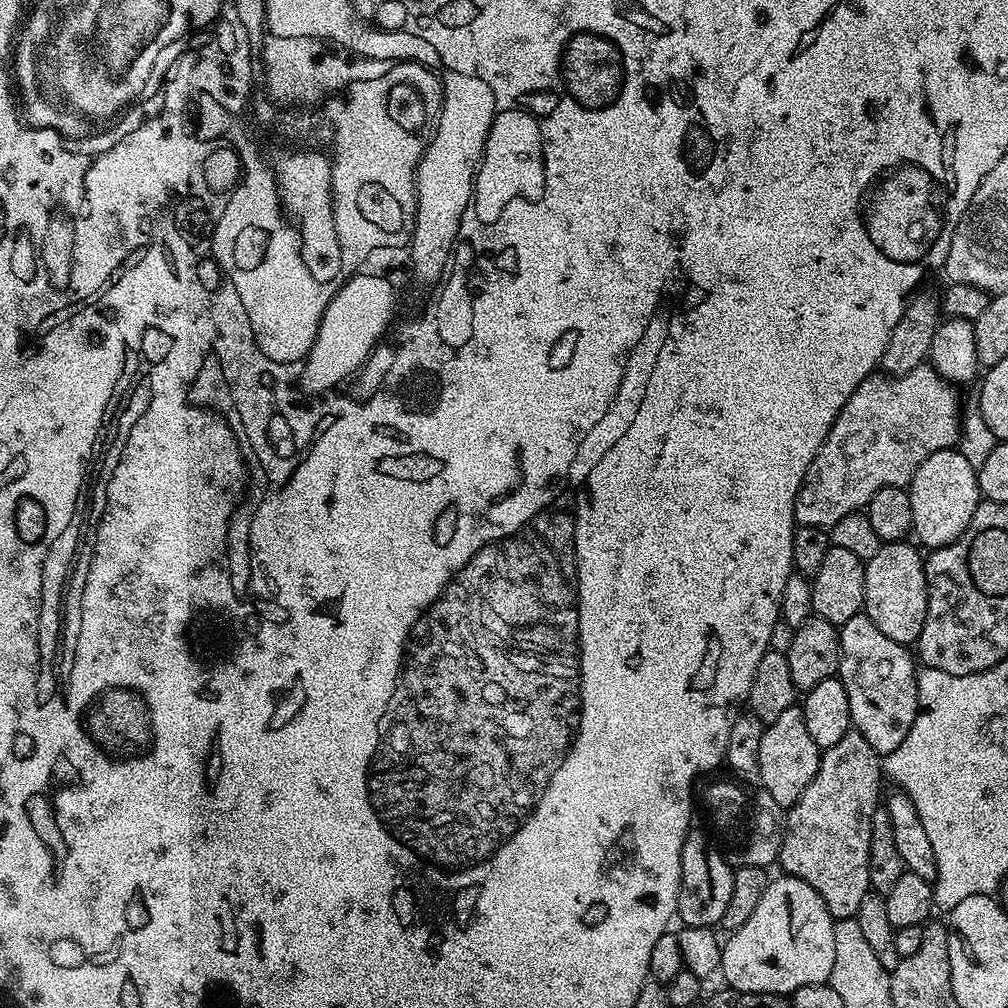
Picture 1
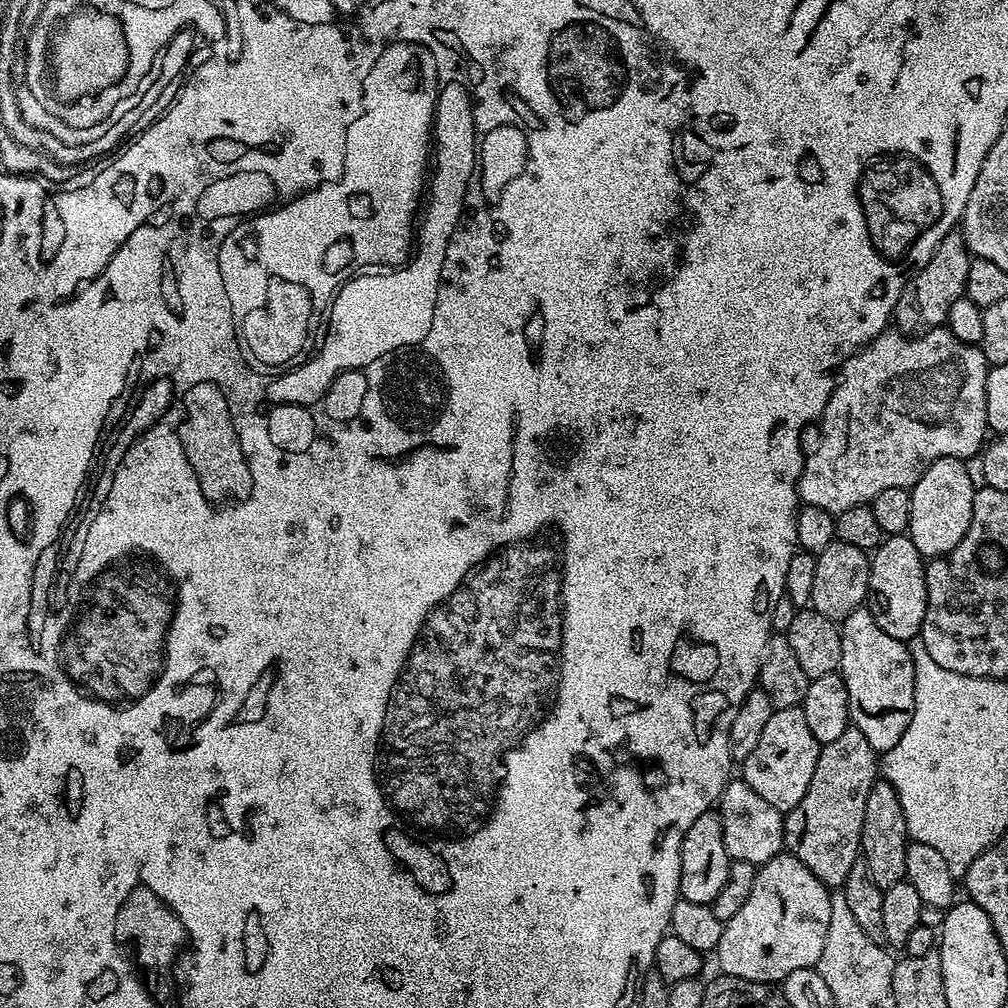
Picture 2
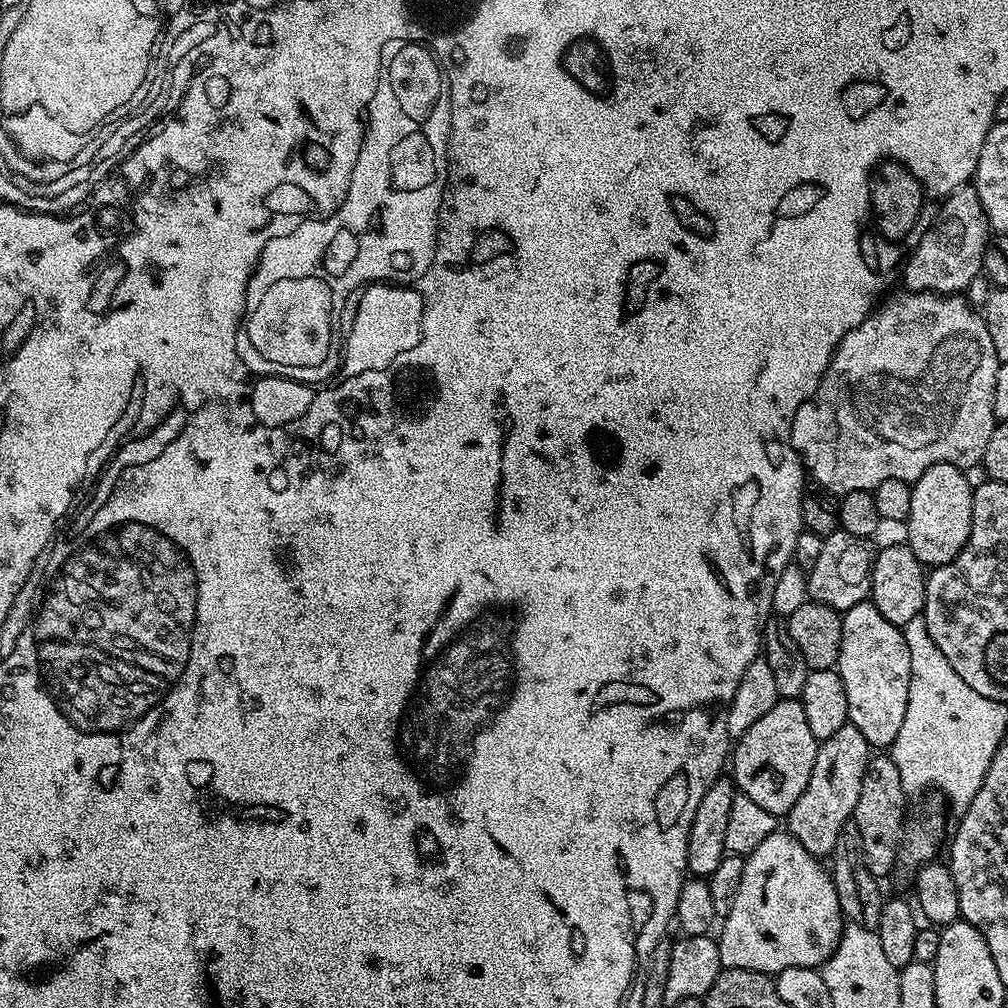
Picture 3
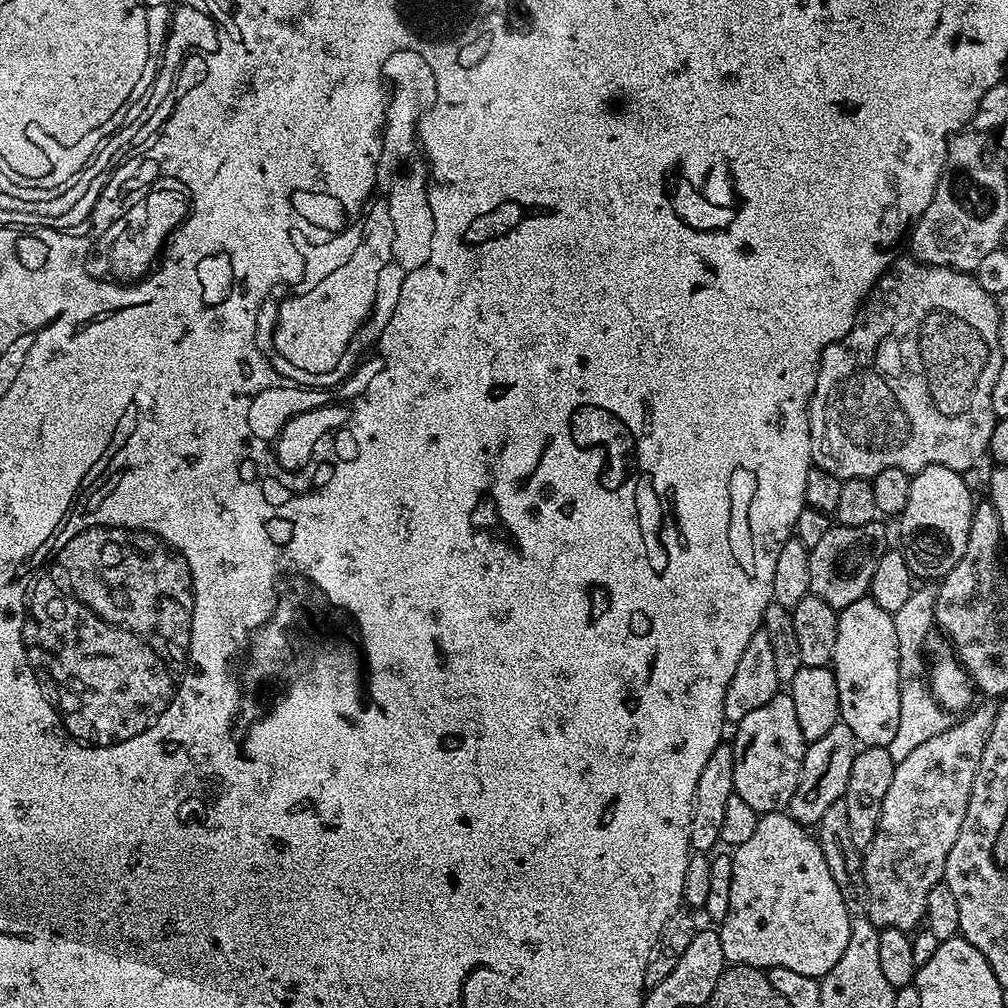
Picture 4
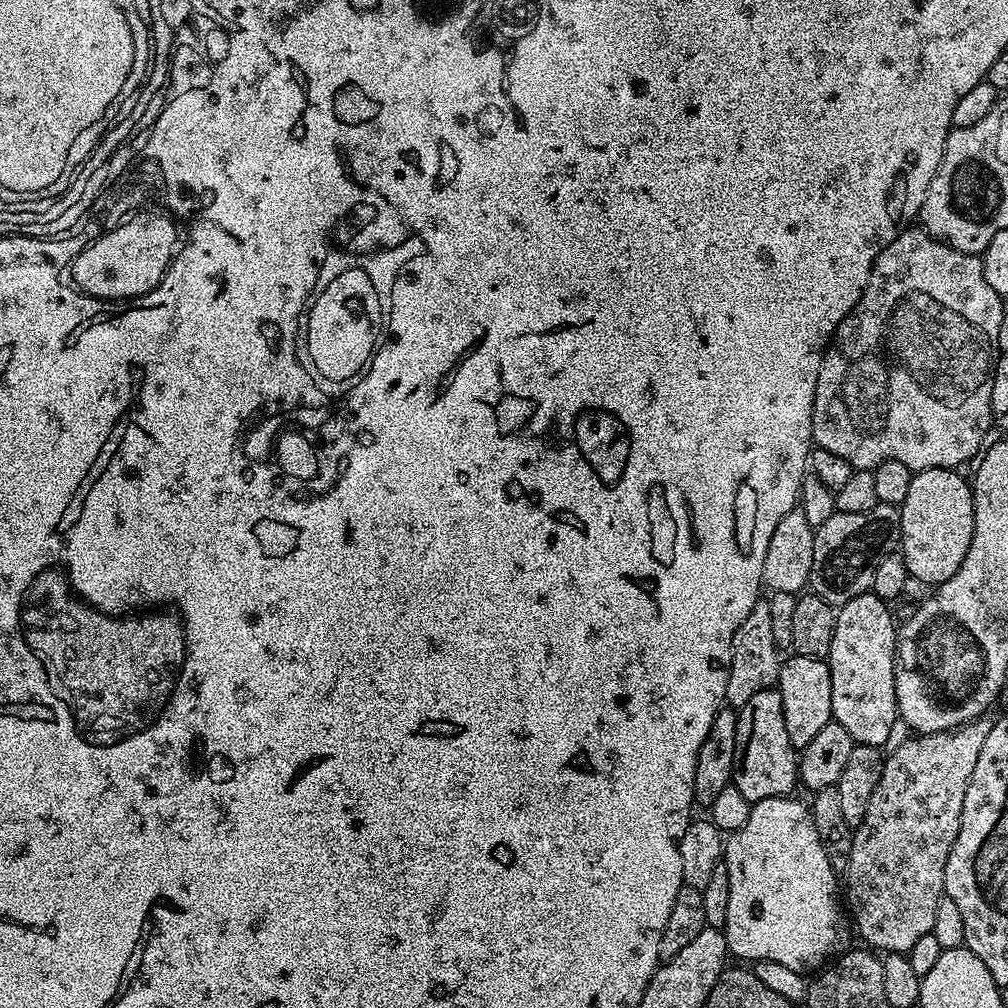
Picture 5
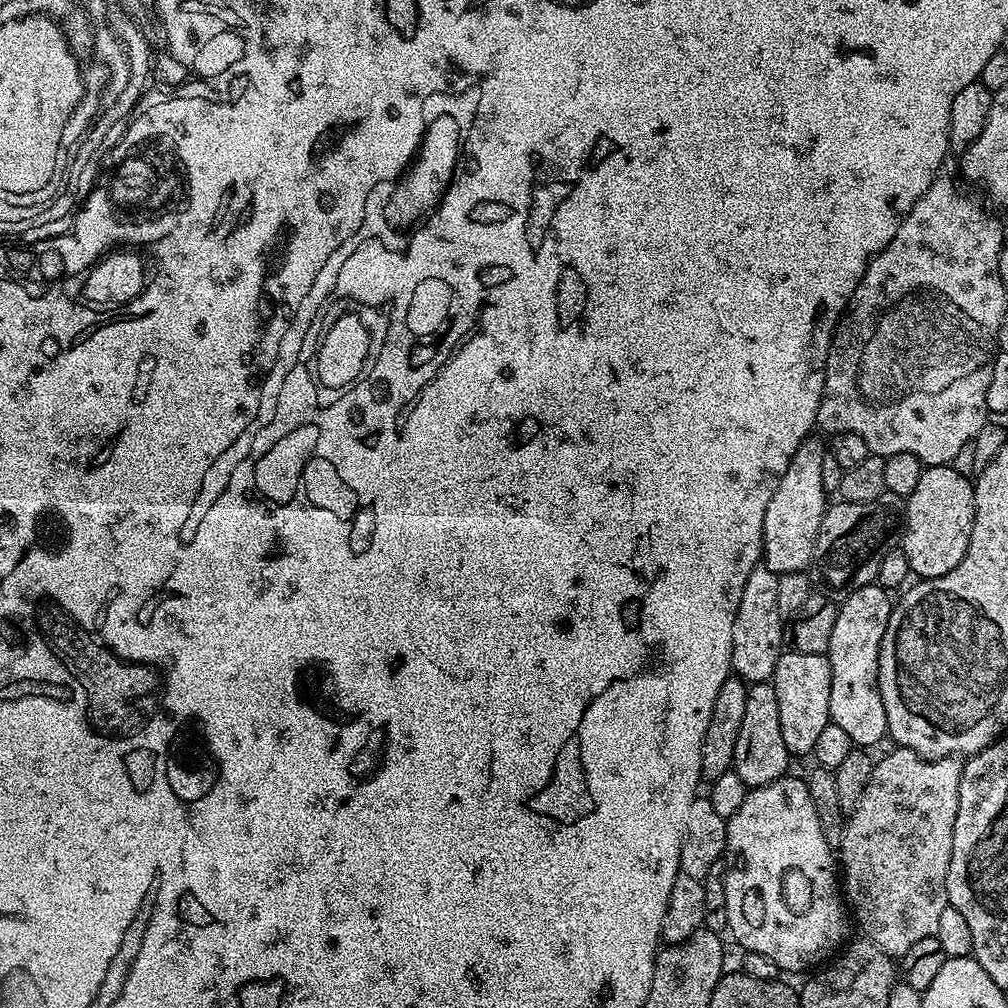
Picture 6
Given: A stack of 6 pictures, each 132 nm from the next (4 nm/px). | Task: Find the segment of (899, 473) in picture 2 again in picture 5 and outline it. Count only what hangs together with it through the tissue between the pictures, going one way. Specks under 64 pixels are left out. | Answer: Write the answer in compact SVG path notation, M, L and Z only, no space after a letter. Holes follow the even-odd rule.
M909 226L900 233L874 262L866 290L854 306L854 310L840 323L832 343L824 354L824 361L818 370L818 386L814 390L812 407L812 438L815 447L830 450L838 458L846 458L856 470L871 470L882 462L902 462L913 474L931 468L956 469L960 462L973 459L981 451L980 443L988 428L993 427L994 417L990 410L990 386L994 386L996 357L1001 355L998 346L998 326L1002 326L1005 301L986 282L984 262L979 255L954 250L929 236L920 226Z

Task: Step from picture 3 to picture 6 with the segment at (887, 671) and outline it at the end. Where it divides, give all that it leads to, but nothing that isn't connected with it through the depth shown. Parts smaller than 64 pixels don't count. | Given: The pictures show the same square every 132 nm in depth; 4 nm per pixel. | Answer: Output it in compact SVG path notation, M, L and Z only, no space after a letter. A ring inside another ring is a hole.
M873 582L843 597L836 610L834 634L830 634L826 653L832 671L829 721L842 726L853 745L865 750L888 736L886 710L878 686L878 654L894 603L893 597L888 596L891 595Z

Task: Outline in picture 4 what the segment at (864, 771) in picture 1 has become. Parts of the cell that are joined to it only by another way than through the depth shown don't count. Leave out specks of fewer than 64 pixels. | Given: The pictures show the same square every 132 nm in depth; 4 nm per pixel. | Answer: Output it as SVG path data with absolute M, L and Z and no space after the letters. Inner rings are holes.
M842 722L830 726L828 733L822 734L822 738L811 741L804 749L798 786L786 809L788 815L805 826L819 824L822 814L826 814L826 810L834 806L834 802L844 799L846 782L850 782L850 770L854 766L857 751L858 741L854 730L850 730L850 726Z

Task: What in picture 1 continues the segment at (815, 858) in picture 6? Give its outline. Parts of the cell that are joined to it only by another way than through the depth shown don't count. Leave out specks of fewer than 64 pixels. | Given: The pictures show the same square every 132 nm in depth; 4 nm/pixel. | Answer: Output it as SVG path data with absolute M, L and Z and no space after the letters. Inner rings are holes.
M787 874L769 879L766 894L758 901L758 906L738 930L723 941L720 953L719 971L724 972L723 983L739 992L770 994L787 997L802 986L826 984L831 981L834 970L834 921L826 910L826 902L814 890L798 878Z

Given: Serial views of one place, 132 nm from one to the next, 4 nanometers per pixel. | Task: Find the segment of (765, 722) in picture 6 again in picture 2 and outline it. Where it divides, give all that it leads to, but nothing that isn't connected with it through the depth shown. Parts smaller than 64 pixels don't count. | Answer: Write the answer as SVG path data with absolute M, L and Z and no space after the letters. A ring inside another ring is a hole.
M803 707L777 708L770 722L766 722L758 741L758 746L750 753L750 758L742 761L742 779L756 791L774 810L787 813L802 802L810 778L814 778L814 766L818 766L818 754L822 745L810 734Z

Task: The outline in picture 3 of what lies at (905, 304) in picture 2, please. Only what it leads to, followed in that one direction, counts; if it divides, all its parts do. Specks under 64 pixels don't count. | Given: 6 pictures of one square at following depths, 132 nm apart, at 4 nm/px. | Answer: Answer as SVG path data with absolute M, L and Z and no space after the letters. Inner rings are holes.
M975 187L959 188L957 192L942 201L935 222L926 230L926 234L922 234L922 242L918 242L918 246L911 249L912 257L909 260L907 257L903 261L903 287L909 292L939 292L942 296L967 293L970 282L974 282L974 278L981 275L984 267L984 251L988 249L989 239L988 219L982 210L982 202L978 198Z

